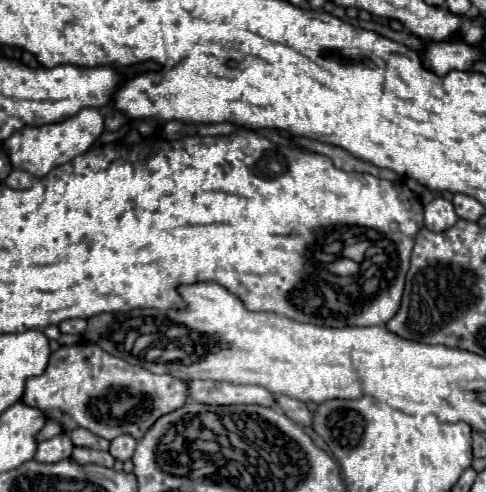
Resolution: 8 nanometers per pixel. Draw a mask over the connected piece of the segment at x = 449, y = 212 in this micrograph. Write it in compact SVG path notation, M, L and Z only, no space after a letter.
M434 198L426 208L424 208L424 226L434 230L434 232L444 232L452 224L456 224L458 216L454 212L452 202L444 198Z

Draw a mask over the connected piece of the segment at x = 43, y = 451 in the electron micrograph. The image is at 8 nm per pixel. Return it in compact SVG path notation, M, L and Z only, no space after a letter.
M58 434L50 440L44 440L38 444L36 448L36 456L34 460L38 462L46 462L46 464L52 464L52 462L60 462L60 460L68 460L70 454L72 454L72 440L68 434Z

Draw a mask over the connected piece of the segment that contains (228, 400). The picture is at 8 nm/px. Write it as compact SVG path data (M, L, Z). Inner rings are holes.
M188 380L190 398L200 404L260 404L274 408L276 398L262 386L232 386L214 380Z

